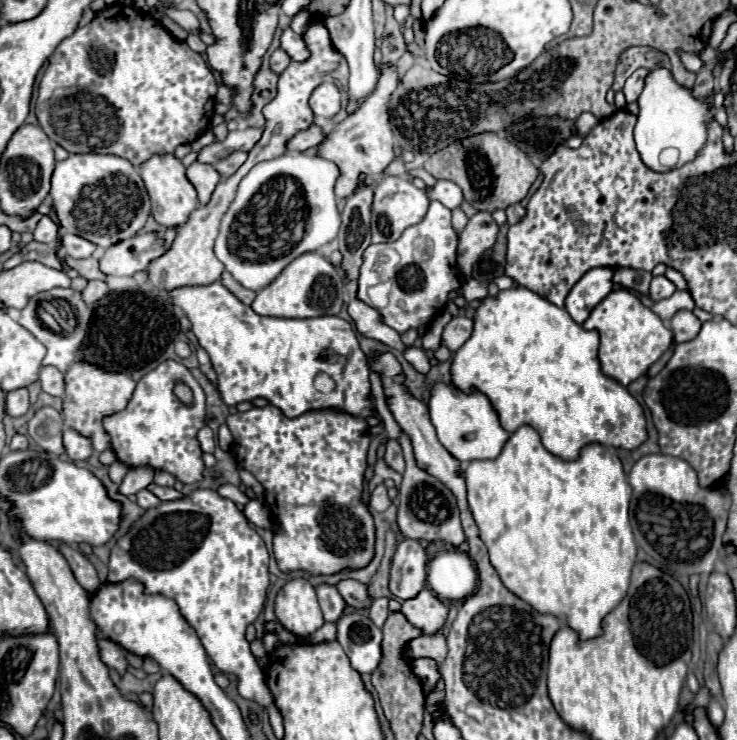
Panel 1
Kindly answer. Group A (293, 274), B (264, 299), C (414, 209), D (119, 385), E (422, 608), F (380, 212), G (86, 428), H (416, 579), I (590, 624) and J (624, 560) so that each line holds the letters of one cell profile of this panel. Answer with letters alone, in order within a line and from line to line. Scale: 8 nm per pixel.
A B
C F
D G
E
H
I J

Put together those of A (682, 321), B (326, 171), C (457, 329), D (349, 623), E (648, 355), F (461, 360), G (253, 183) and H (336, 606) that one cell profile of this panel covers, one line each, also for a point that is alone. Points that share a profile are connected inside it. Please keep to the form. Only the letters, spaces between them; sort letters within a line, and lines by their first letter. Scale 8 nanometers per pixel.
A
B G
C
D
E
F
H

